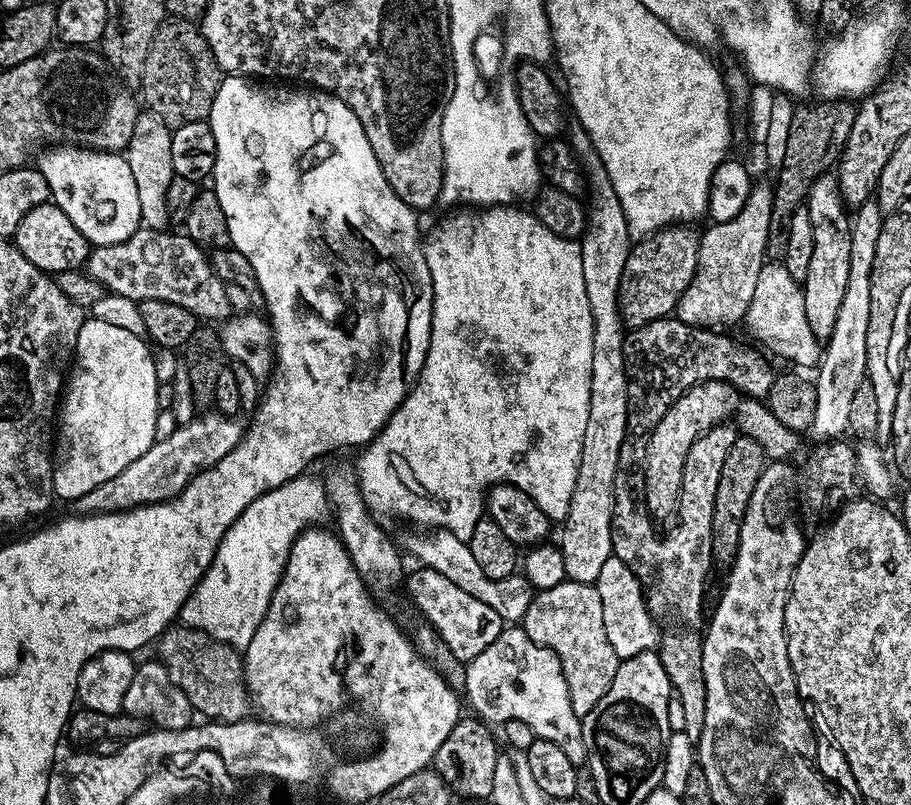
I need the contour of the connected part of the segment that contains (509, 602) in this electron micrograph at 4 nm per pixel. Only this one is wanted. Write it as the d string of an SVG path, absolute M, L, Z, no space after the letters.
M416 530L413 536L405 538L404 544L420 559L419 563L423 567L438 570L438 574L450 578L450 582L454 582L454 586L462 586L466 594L474 594L474 598L486 602L486 606L491 606L493 610L498 610L498 614L504 621L523 621L534 595L532 583L524 575L517 574L501 580L486 578L486 574L482 574L482 569L474 559L474 554L470 554L467 543L461 537L455 536L453 532Z

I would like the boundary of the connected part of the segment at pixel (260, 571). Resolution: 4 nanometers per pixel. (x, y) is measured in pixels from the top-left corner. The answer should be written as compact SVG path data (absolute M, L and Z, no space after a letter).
M311 474L296 476L250 502L226 530L206 574L180 607L179 619L234 649L248 648L254 630L268 612L273 590L280 585L292 543L305 528L319 525L329 516L324 485Z

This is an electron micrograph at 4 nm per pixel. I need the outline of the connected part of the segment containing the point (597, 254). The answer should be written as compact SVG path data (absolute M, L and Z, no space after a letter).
M572 122L572 125L569 123L566 128L566 139L569 146L572 147L572 153L580 162L580 169L584 172L588 224L584 228L579 246L582 254L582 278L586 278L586 298L590 302L590 314L594 322L594 350L590 358L590 414L586 418L586 434L582 438L578 478L574 482L574 494L570 498L568 516L562 522L564 533L560 536L558 547L562 554L565 577L579 584L595 585L606 558L610 558L614 554L612 528L614 532L615 478L621 471L620 451L623 450L624 444L626 445L628 434L628 383L624 369L626 329L623 320L620 319L618 290L622 282L622 270L626 266L626 258L630 251L630 233L626 214L622 210L622 202L618 202L618 194L610 182L610 174L606 174L606 166L602 162L588 131L578 122Z

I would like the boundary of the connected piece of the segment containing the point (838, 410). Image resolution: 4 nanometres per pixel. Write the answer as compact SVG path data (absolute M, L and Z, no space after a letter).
M872 198L865 200L850 216L850 279L846 282L846 294L842 298L842 307L838 310L838 322L834 322L834 334L823 345L822 359L815 373L817 376L814 376L818 406L814 410L810 432L820 442L843 437L849 431L849 409L853 404L854 394L857 393L858 386L866 383L866 330L870 330L874 250L878 250L878 234L882 234L884 217Z

